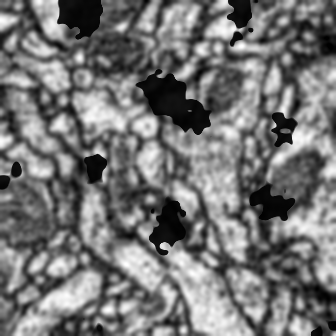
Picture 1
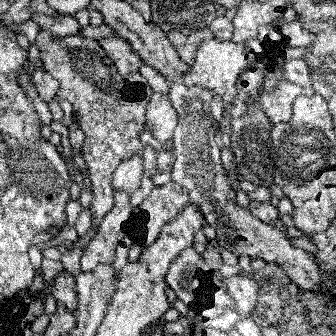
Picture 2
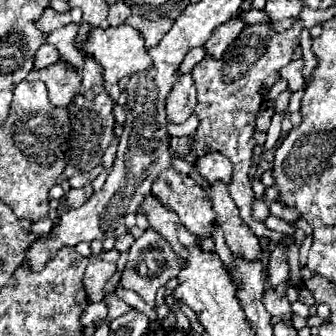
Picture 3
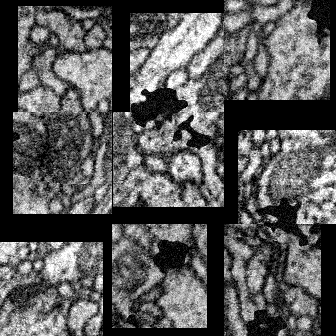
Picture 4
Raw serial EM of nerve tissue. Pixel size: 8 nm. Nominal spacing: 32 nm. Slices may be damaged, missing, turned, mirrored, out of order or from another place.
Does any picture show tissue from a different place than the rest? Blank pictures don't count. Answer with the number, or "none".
none

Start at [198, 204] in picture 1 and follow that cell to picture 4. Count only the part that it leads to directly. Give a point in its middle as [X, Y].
[184, 168]

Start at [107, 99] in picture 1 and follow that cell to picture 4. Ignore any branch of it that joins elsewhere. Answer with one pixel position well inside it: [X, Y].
[98, 74]

